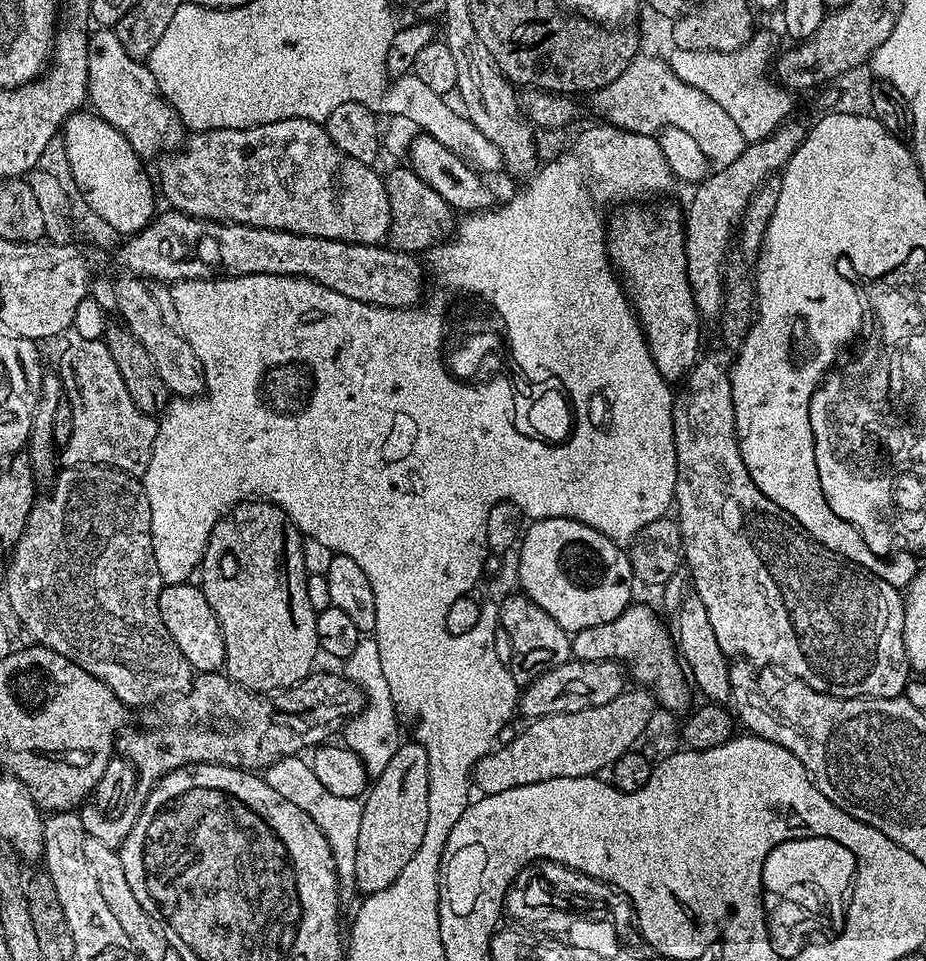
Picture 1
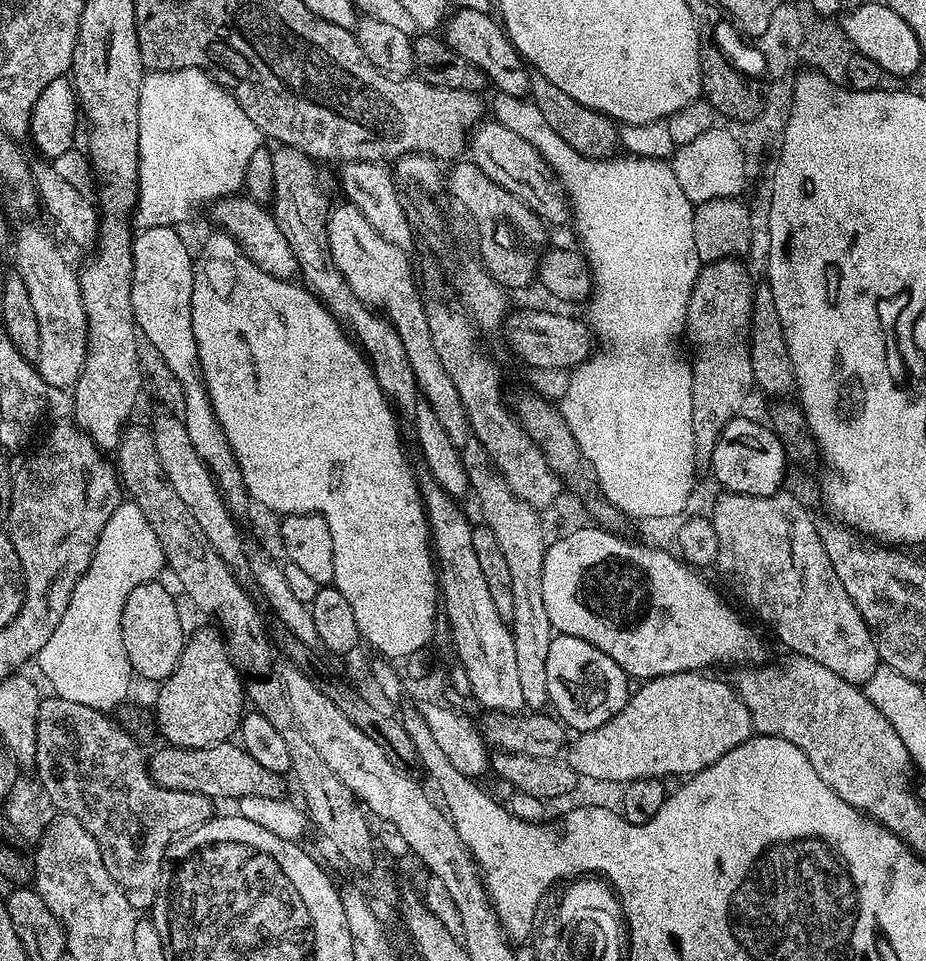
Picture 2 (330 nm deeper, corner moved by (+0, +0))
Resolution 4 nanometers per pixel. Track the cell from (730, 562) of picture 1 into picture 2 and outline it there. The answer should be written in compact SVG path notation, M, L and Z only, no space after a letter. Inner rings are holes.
M788 490L778 491L772 496L747 496L746 494L726 491L721 491L719 495L716 505L713 506L712 512L710 511L712 525L718 533L718 558L715 567L720 568L725 582L732 587L733 594L750 611L757 612L776 631L777 638L788 647L789 653L812 658L814 662L820 662L822 666L826 666L826 670L832 670L834 674L838 674L843 680L851 684L857 686L867 684L868 679L876 673L876 669L881 667L880 655L876 649L876 639L872 637L872 631L866 626L862 614L858 614L854 602L850 602L850 594L846 594L846 590L842 590L842 582L838 582L838 578L830 566L830 558L826 558L826 550L822 550L822 542L820 535L816 532L816 523L814 516L811 516L812 512L804 508L802 503L798 502L798 499L794 498Z

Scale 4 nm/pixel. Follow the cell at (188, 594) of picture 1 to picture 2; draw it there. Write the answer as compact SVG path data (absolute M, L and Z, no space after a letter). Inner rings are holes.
M151 580L130 590L126 606L122 606L122 646L126 646L126 658L130 658L133 673L163 682L178 666L185 639L180 608L160 582Z

